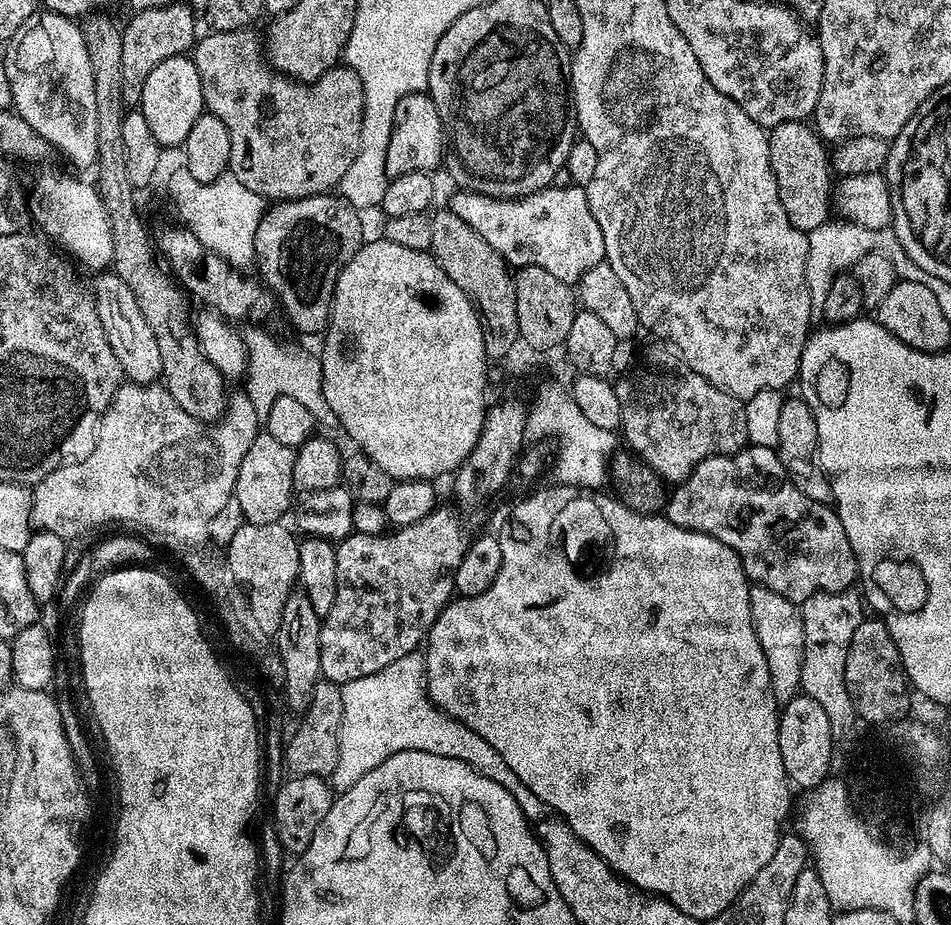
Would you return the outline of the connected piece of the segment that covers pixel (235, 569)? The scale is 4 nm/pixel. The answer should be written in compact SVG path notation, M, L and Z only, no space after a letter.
M246 522L226 547L230 571L234 574L234 581L245 601L246 610L249 611L251 624L269 638L275 637L276 631L282 626L282 610L286 606L286 598L290 598L300 579L300 540L297 533L286 525L284 522Z

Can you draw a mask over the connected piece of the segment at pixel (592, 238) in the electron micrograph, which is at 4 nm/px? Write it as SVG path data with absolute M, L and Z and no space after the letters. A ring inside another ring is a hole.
M549 186L540 192L529 196L518 196L511 200L500 200L496 196L488 196L484 192L475 190L463 190L452 196L450 210L466 222L466 226L474 226L490 246L513 269L526 266L542 266L554 278L562 278L562 282L575 285L590 270L590 266L598 266L605 263L604 243L602 242L602 230L598 230L598 222L594 214L590 214L590 202L588 193L583 187L569 186L558 188Z

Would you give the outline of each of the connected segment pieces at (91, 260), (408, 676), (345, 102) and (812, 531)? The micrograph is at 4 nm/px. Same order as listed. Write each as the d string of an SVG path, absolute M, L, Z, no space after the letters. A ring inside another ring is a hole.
M64 172L42 173L32 188L32 216L41 228L39 231L73 261L81 260L86 267L95 270L104 270L111 265L114 238L110 234L110 218L100 193L89 181L87 184Z
M423 651L411 652L406 658L398 658L398 662L390 662L390 666L378 670L378 674L366 674L366 678L354 678L354 682L342 686L342 734L338 742L338 766L334 766L330 777L333 789L337 793L346 791L358 782L358 778L370 774L374 766L402 750L422 750L426 754L458 758L486 778L498 782L498 786L506 786L529 821L539 821L546 812L543 802L521 782L514 770L510 770L510 766L506 766L502 754L498 754L486 738L478 738L478 734L462 721L447 716L428 697L424 658Z
M255 27L229 32L209 31L194 45L198 78L202 78L202 98L211 115L222 118L230 130L230 171L242 186L254 190L268 202L301 200L307 196L323 196L339 185L342 174L350 170L350 162L360 149L364 125L364 91L358 74L347 66L337 66L310 84L301 84L280 75L268 63L262 36Z
M745 446L740 449L740 453L742 454L742 458L740 458L740 460L748 460L748 462L746 462L746 470L738 470L740 462L735 460L733 456L732 462L724 462L724 456L722 456L720 468L710 468L710 464L706 463L706 466L696 468L698 470L698 474L694 474L694 480L692 480L692 484L688 486L688 496L694 496L694 498L698 498L698 500L720 500L720 498L714 498L714 496L728 496L728 500L730 500L730 496L744 496L744 502L678 502L678 494L670 494L666 500L666 518L668 521L679 528L685 528L691 532L701 532L707 536L712 536L718 542L722 542L726 546L730 546L730 550L734 550L734 554L738 554L738 558L744 567L744 572L748 575L748 579L753 585L774 590L774 594L782 594L789 600L789 602L791 602L791 604L799 606L804 603L806 598L810 598L819 592L849 591L849 589L855 585L852 583L857 583L858 580L856 555L850 546L850 538L846 538L846 530L842 530L842 522L838 518L835 507L823 504L822 502L814 502L814 498L806 498L806 494L802 494L802 490L798 490L798 488L794 486L794 482L792 482L788 475L786 475L786 466L782 466L780 453L777 449L767 448L766 446ZM752 460L758 460L758 462L762 460L762 474L760 474L760 468L756 468L756 470L754 470ZM732 474L736 474L736 476L740 476L740 478L742 478L742 484L744 484L744 486L740 486L740 490L744 488L744 490L742 490L744 494L708 494L708 492L712 490L712 486L714 486L714 484L720 484L720 482L722 482L722 484L730 484L730 482L728 482L728 478L732 478Z

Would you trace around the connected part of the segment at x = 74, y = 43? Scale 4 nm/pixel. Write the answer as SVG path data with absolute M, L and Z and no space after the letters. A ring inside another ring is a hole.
M40 10L21 26L21 29L14 34L11 40L7 41L6 48L8 48L8 53L4 56L2 70L10 82L10 90L12 91L11 107L22 119L30 122L30 126L34 130L38 130L38 134L42 134L42 138L46 138L46 142L50 142L53 149L56 149L59 153L61 151L72 163L78 164L82 168L91 169L95 165L96 155L98 154L98 105L94 102L94 70L90 70L90 54L86 54L86 42L84 41L81 25L73 17Z

